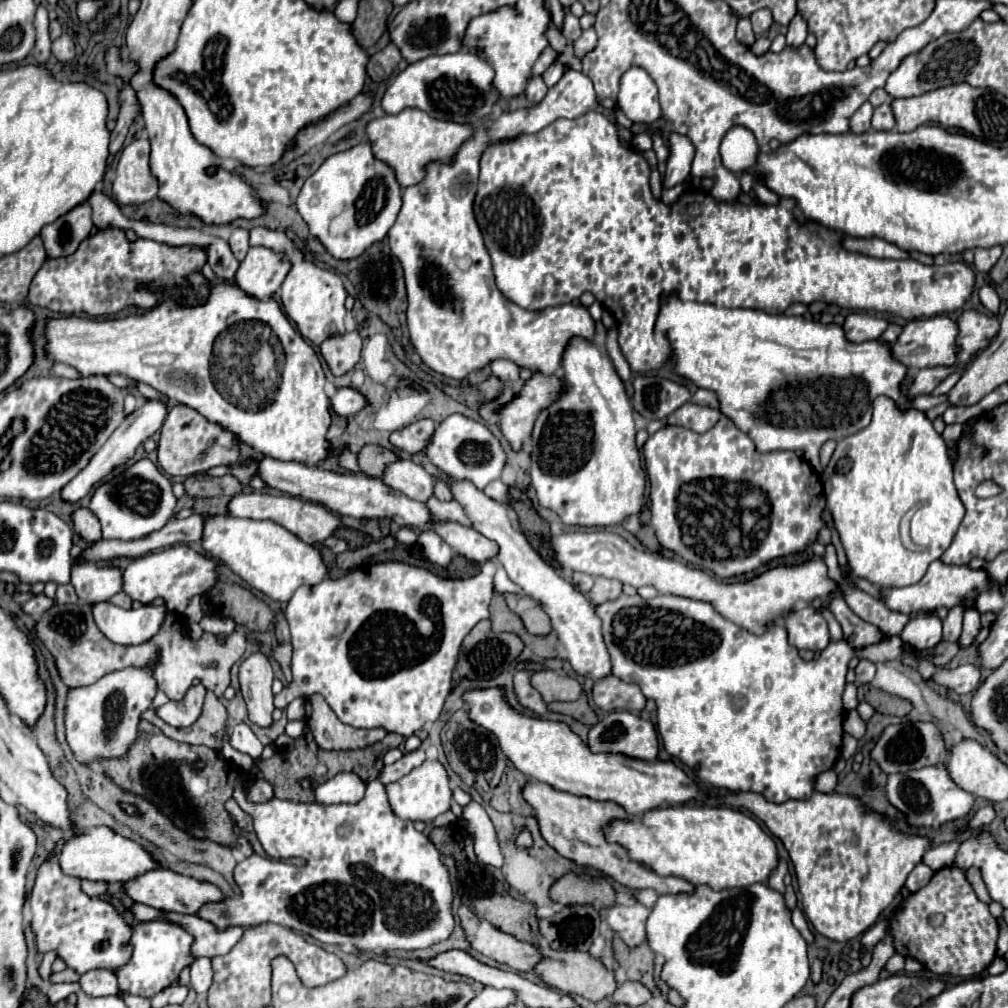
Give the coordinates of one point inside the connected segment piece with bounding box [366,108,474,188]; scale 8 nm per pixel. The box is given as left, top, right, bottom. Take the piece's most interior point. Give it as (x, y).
(406, 141)

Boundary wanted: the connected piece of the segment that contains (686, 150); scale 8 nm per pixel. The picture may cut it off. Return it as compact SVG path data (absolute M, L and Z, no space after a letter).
M672 136L670 144L672 148L668 168L664 174L664 188L682 184L690 176L690 164L692 164L692 142L686 136Z

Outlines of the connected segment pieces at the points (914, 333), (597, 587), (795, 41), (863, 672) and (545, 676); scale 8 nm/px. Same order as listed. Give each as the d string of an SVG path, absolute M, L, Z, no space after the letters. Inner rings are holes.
M932 316L922 320L912 320L902 328L902 334L892 344L892 356L906 364L912 372L930 366L944 366L956 362L956 324L948 316Z
M596 578L594 588L590 590L588 598L594 606L608 602L608 600L616 600L622 594L622 584L618 580L608 580L608 578Z
M796 14L796 20L792 20L792 24L788 26L788 34L786 34L786 44L792 46L792 48L798 48L804 44L808 36L808 28L806 28L806 22L800 14Z
M860 660L860 664L856 666L856 682L858 684L868 684L872 682L874 674L876 674L876 666L870 660Z
M552 670L534 672L530 678L532 686L542 694L544 702L570 702L582 694L582 686L576 678L560 676Z

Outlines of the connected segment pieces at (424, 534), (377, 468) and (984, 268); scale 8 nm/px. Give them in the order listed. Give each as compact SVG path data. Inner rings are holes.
M422 530L418 534L418 544L422 546L426 558L442 568L446 568L450 564L450 560L454 558L452 548L434 532L434 530Z
M364 446L358 452L358 466L360 470L370 478L380 478L384 474L384 468L396 460L398 456L382 446Z
M1002 246L976 248L974 250L974 268L978 272L990 272L990 268L998 262L1000 256L1002 256Z

